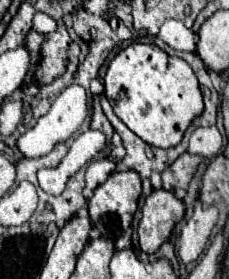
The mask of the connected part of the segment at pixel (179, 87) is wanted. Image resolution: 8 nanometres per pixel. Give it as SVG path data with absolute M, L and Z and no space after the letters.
M131 43L119 51L107 67L103 85L115 115L153 147L175 147L191 121L203 113L203 95L189 63L167 55L157 45Z

